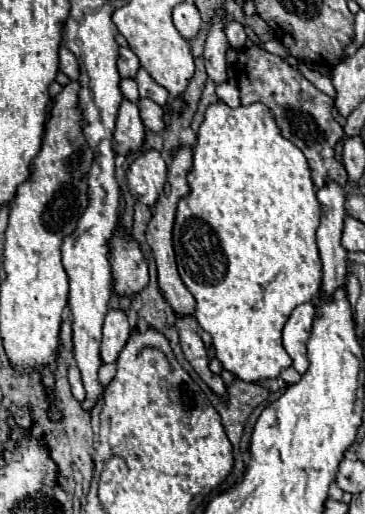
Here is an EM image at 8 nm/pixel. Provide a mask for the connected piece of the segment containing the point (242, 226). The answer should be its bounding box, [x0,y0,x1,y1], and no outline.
[173,102,321,382]

